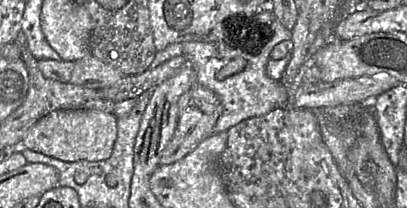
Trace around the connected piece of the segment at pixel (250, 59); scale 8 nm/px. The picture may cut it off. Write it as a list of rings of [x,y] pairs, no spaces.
[[[261,26],[251,31],[247,44],[241,49],[237,49],[236,43],[235,45],[226,44],[222,29],[215,28],[204,41],[168,45],[157,52],[149,69],[156,69],[174,57],[183,56],[188,61],[188,65],[195,70],[197,83],[213,92],[220,101],[222,112],[212,130],[212,134],[216,134],[227,131],[242,121],[265,115],[274,109],[286,108],[290,88],[287,88],[281,79],[273,79],[267,74],[266,67],[270,61],[270,50],[266,47],[261,53],[259,50],[261,47]]]

